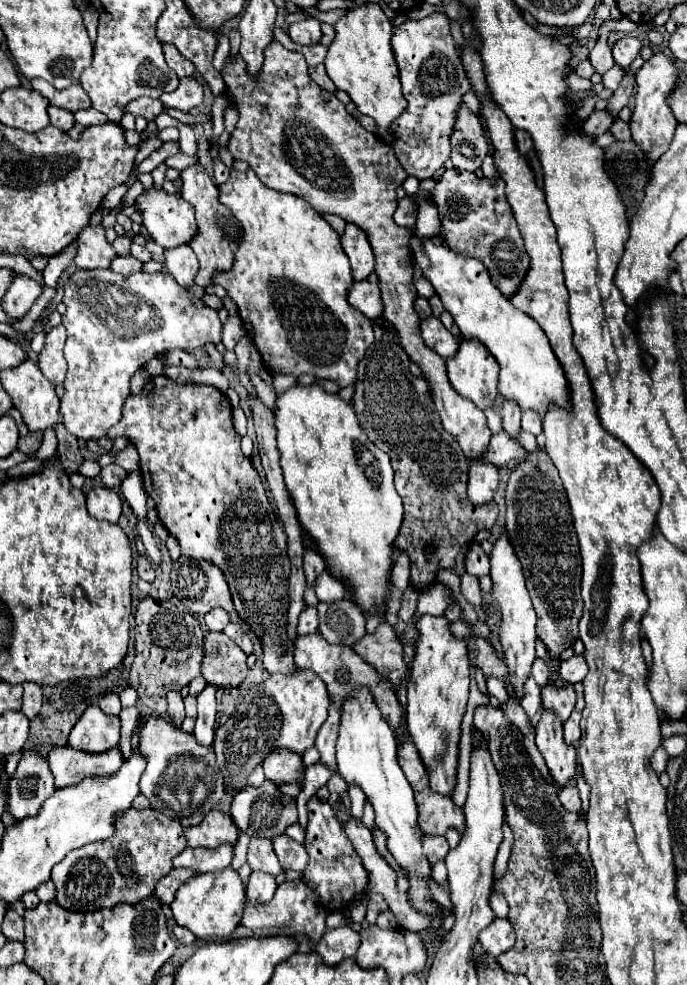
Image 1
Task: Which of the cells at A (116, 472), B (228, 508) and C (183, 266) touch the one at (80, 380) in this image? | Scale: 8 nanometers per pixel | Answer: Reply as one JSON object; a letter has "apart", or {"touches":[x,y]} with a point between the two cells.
{"A":"apart","B":{"touches":[120,418]},"C":{"touches":[175,279]}}

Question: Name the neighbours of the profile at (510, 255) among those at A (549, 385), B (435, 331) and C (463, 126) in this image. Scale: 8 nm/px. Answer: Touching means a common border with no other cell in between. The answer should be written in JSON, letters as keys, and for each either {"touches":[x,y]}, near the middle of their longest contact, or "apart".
{"A":{"touches":[481,262]},"B":"apart","C":{"touches":[465,169]}}

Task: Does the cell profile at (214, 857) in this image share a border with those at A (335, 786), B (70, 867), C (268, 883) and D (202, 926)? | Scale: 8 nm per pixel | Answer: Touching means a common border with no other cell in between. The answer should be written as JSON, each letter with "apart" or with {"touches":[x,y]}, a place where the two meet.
{"A":"apart","B":{"touches":[177,855]},"C":"apart","D":{"touches":[213,871]}}

